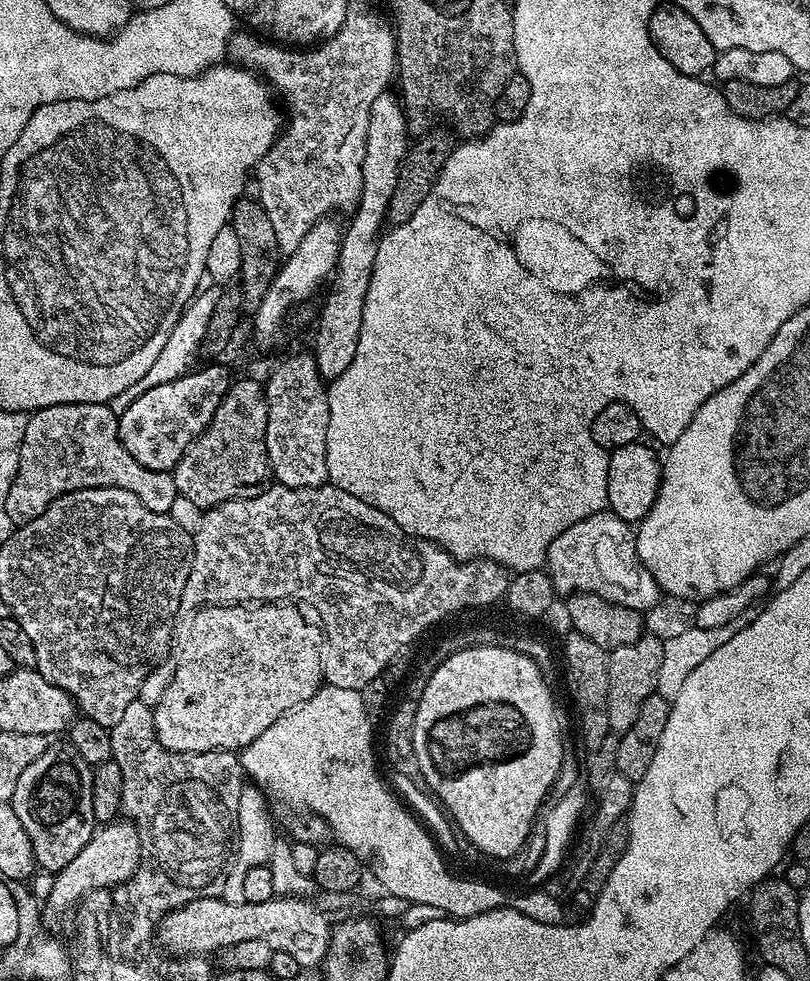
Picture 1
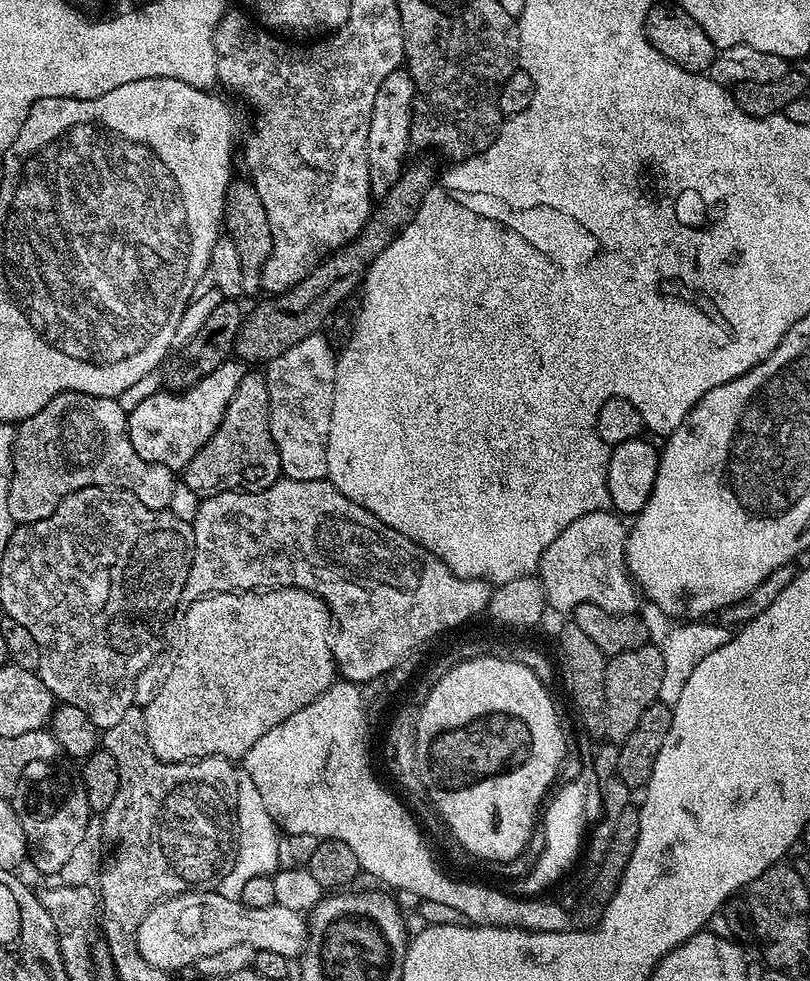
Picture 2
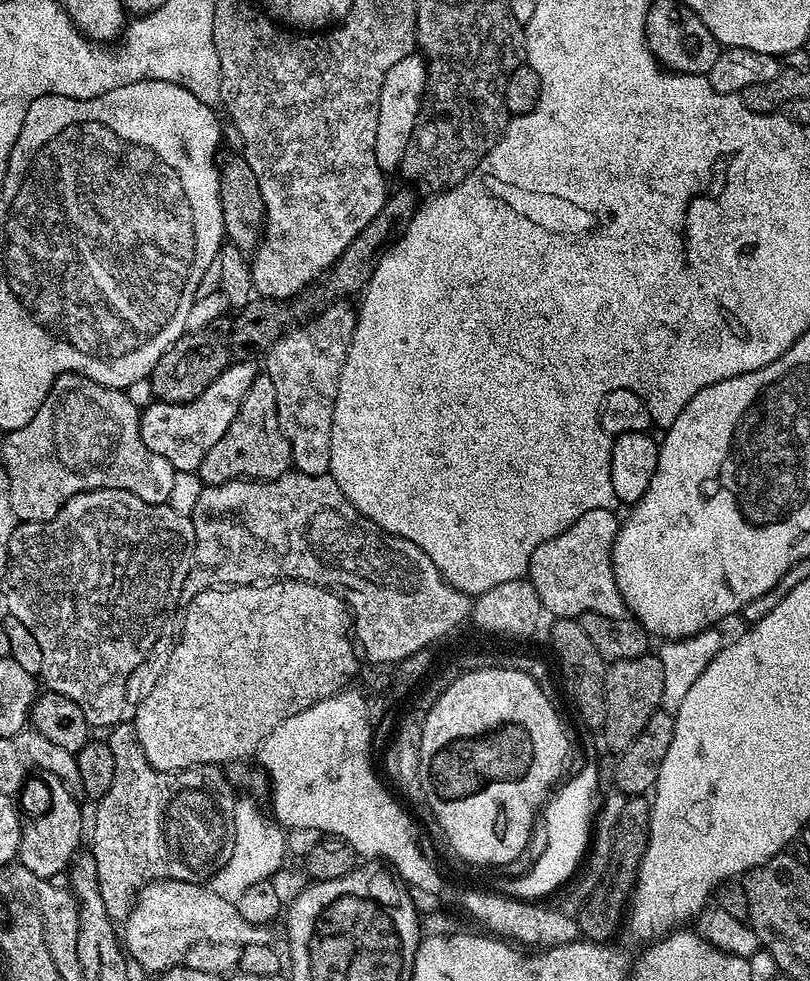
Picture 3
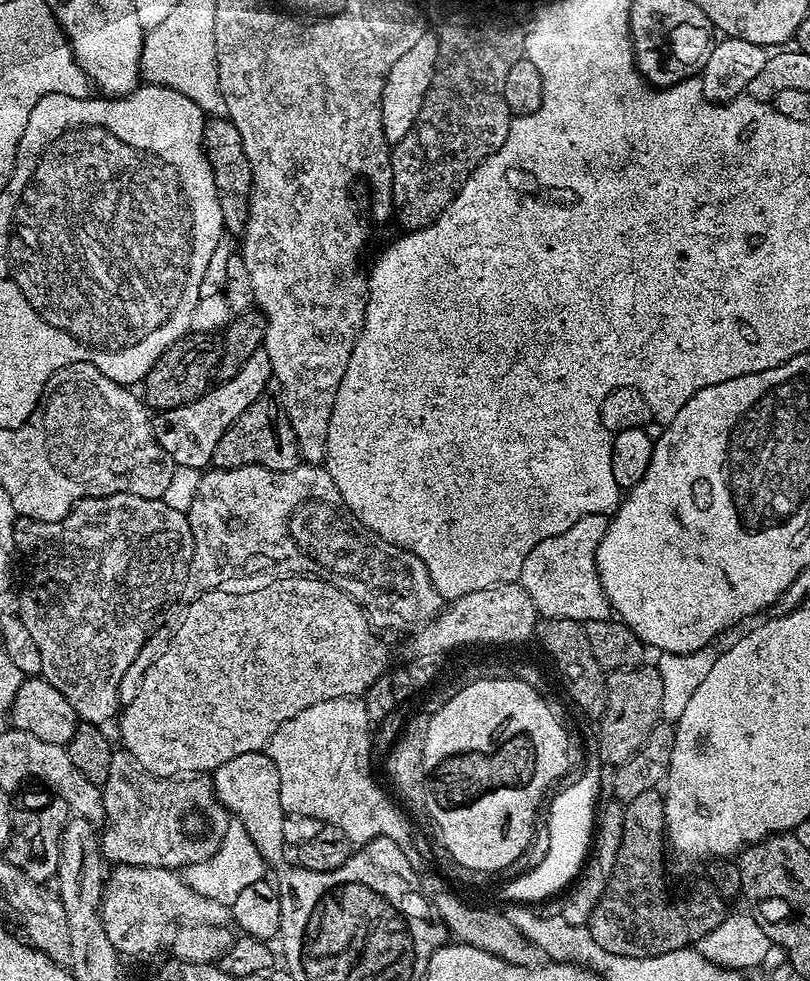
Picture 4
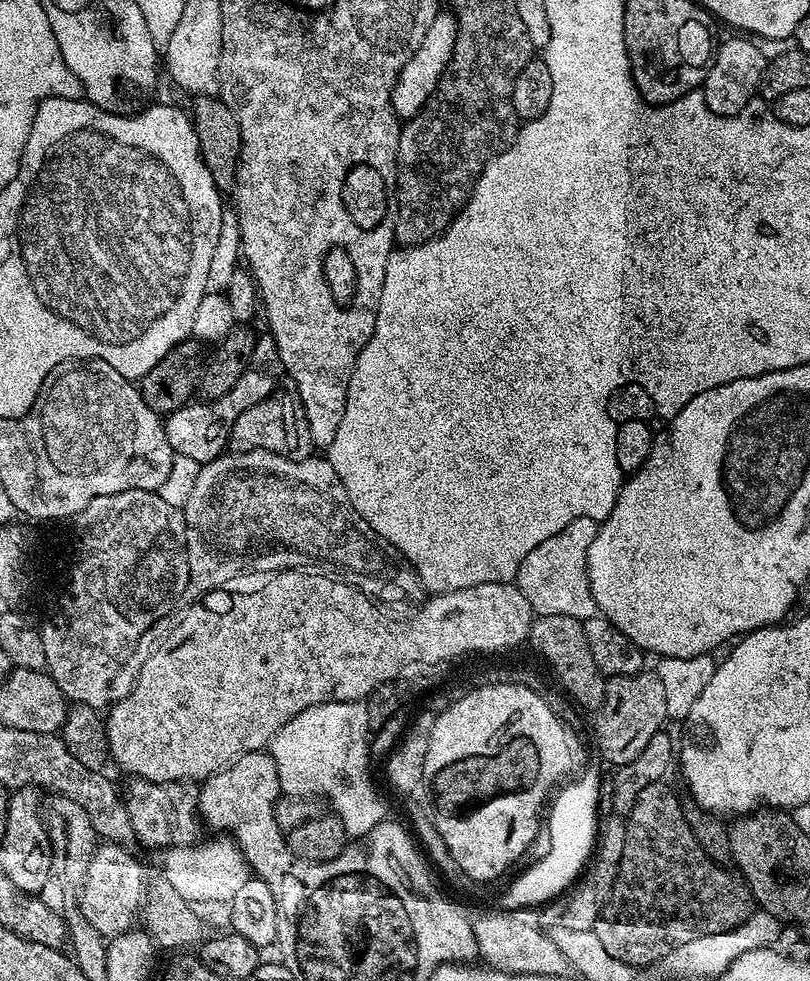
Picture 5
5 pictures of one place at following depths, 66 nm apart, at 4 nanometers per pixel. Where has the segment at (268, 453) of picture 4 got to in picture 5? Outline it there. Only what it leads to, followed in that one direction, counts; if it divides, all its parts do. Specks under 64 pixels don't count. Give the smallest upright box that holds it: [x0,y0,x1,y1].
[227,390,313,458]

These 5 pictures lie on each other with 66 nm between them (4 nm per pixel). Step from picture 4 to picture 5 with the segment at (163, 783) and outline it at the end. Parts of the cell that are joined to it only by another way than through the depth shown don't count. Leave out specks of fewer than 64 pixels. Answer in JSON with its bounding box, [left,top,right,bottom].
[122,778,202,850]

